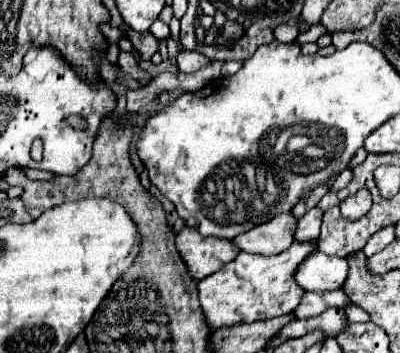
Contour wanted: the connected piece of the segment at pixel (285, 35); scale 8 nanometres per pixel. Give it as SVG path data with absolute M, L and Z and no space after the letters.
M301 17L299 19L293 19L289 23L283 23L281 27L275 29L275 39L279 43L293 43L299 35L299 23L301 23Z

